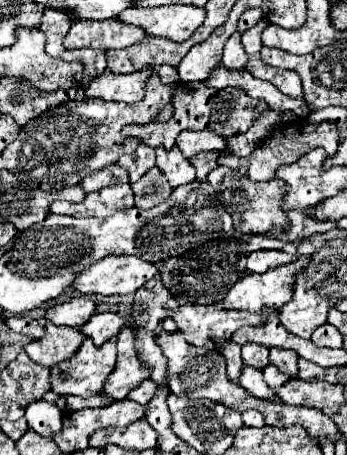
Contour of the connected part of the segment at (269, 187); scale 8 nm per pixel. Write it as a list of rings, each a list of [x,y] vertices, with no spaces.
[[[220,165],[212,169],[212,173],[208,173],[208,183],[214,187],[220,201],[228,201],[226,209],[232,215],[236,231],[244,234],[264,234],[274,227],[278,229],[288,227],[288,217],[286,217],[286,211],[282,209],[282,199],[288,193],[288,185],[284,181],[272,179],[272,181],[256,183],[244,177],[242,173],[238,173],[236,169]]]

